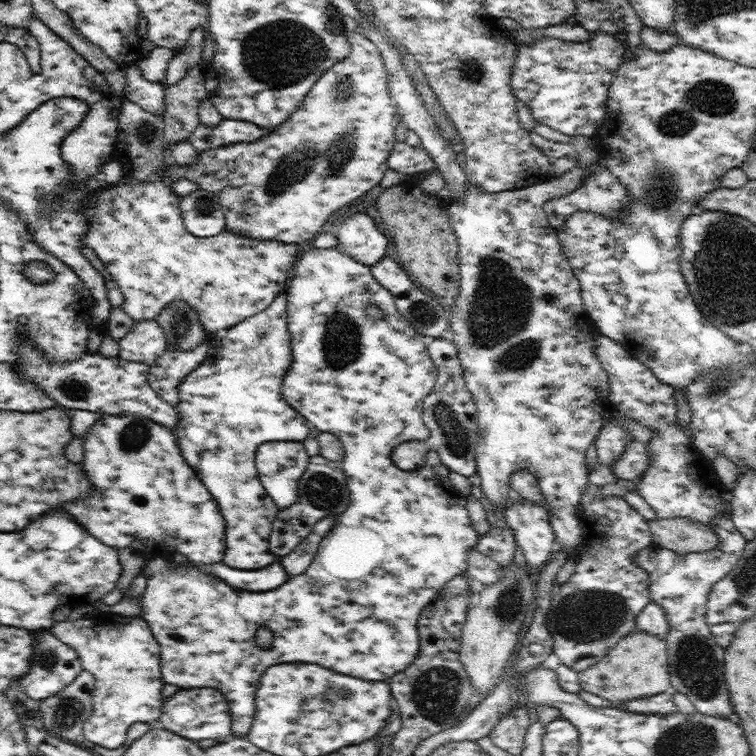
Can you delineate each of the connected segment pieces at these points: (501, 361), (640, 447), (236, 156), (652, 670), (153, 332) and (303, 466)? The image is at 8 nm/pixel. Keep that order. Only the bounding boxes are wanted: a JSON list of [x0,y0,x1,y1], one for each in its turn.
[[446,167,616,556],[609,441,650,483],[162,33,400,244],[578,629,672,706],[118,319,168,366],[255,441,311,510]]

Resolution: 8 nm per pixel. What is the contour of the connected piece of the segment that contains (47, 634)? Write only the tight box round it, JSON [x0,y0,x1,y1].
[18,629,83,701]

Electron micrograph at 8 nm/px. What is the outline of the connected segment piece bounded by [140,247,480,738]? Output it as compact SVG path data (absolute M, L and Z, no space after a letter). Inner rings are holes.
M312 248L300 255L292 270L290 280L286 285L286 299L288 299L288 333L292 345L292 366L288 370L282 382L282 397L293 410L300 412L313 428L321 432L334 434L342 446L344 456L340 466L347 486L350 490L350 505L342 514L336 515L336 525L332 525L328 535L322 538L318 551L312 559L312 563L305 570L304 575L292 576L280 586L280 590L266 590L266 592L248 592L248 590L236 590L228 586L226 582L212 578L210 574L204 574L196 570L194 566L182 568L183 565L171 566L171 558L155 558L146 560L142 574L147 578L147 585L143 595L140 597L140 617L142 617L158 641L161 654L161 676L165 683L173 684L179 689L192 688L216 688L220 690L228 701L231 710L231 732L232 737L244 738L252 728L255 711L256 690L258 690L262 674L268 667L282 663L314 662L324 668L336 670L340 674L358 676L366 681L378 682L392 679L394 674L403 672L406 667L416 660L420 653L420 636L417 629L417 619L424 606L431 604L439 590L446 585L450 579L461 575L468 566L468 554L474 550L479 540L472 521L468 516L467 496L462 495L452 483L450 483L451 471L441 462L436 450L428 450L425 462L420 469L410 471L397 468L391 460L392 449L404 442L424 442L429 438L429 429L423 422L422 400L432 392L436 384L437 368L427 351L426 338L416 332L410 322L401 316L397 309L393 294L386 290L371 273L370 267L354 260L348 253L339 248ZM258 628L268 628L274 634L274 641L270 649L260 648L256 645L256 632Z

